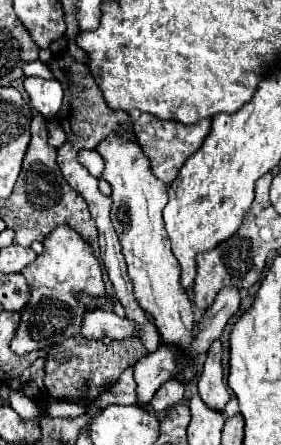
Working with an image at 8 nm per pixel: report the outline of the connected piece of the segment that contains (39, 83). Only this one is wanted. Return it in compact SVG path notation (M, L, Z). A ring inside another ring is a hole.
M25 76L23 86L29 94L33 108L45 118L53 118L63 102L63 88L57 80L45 80L39 76Z

